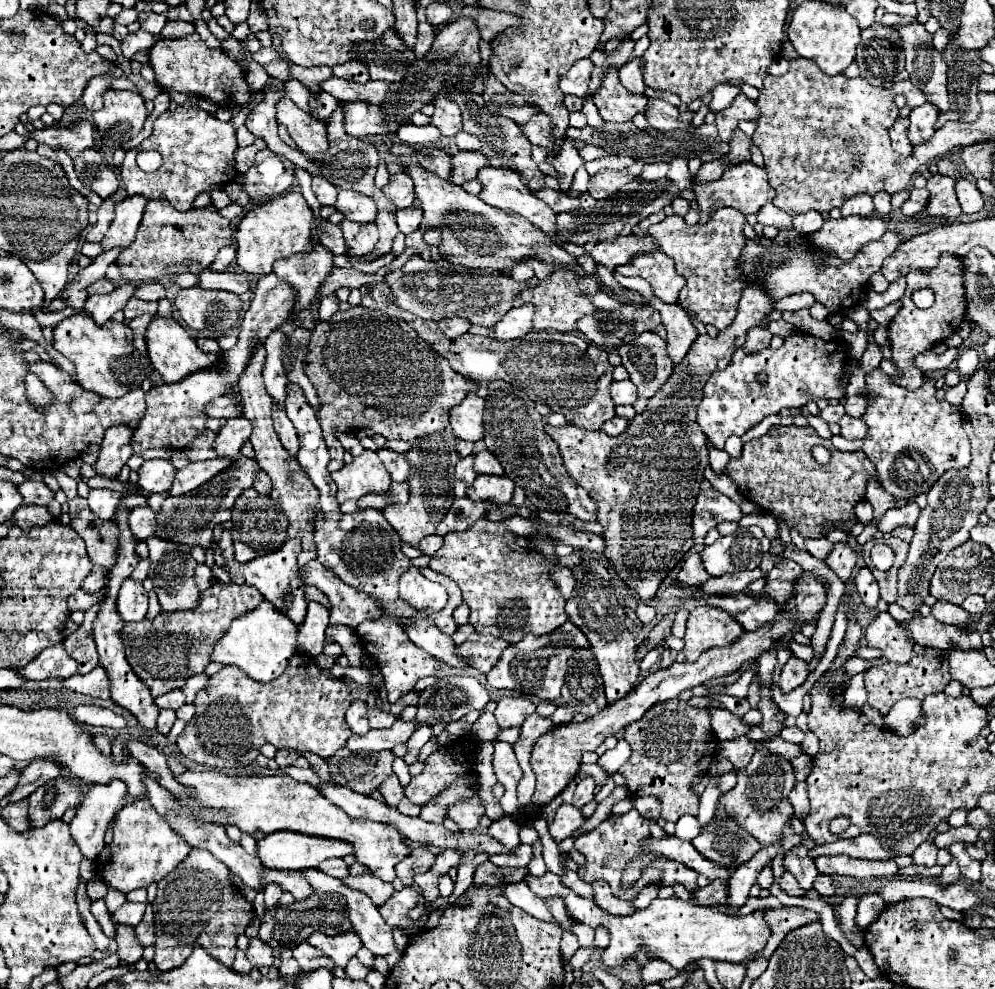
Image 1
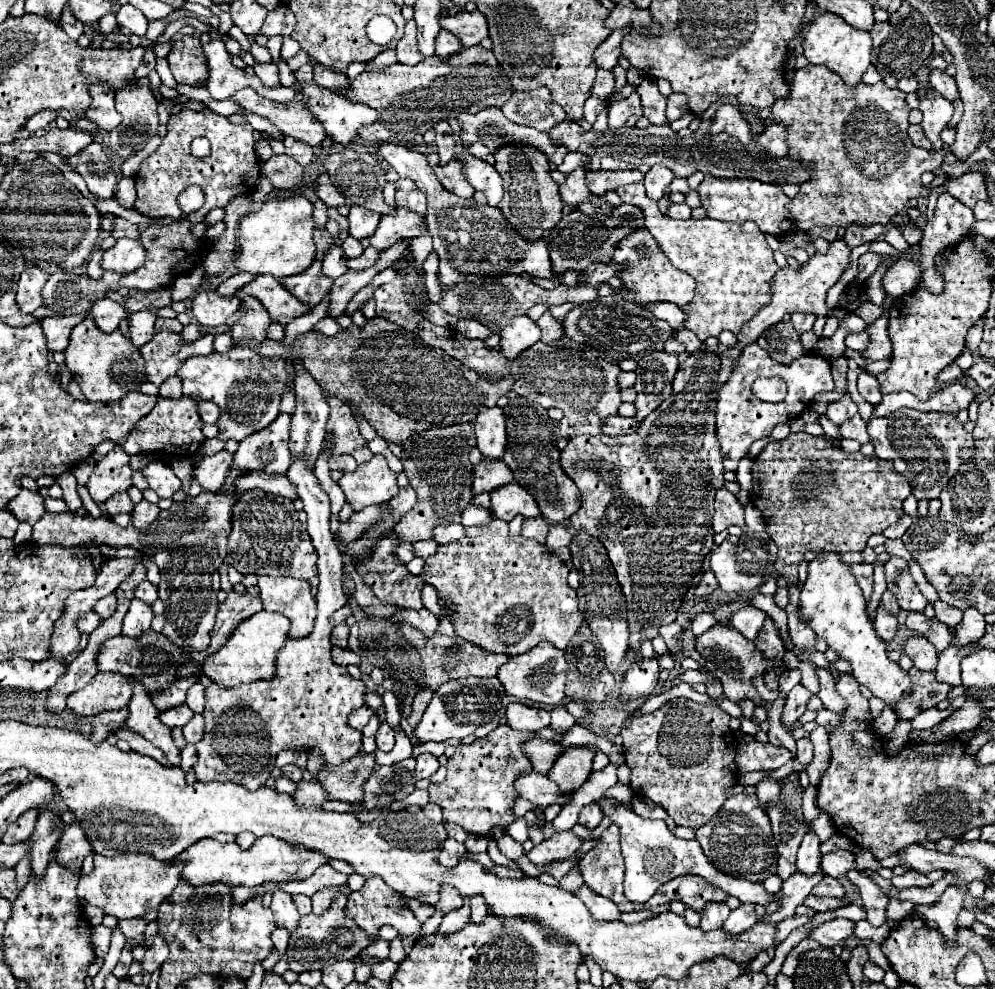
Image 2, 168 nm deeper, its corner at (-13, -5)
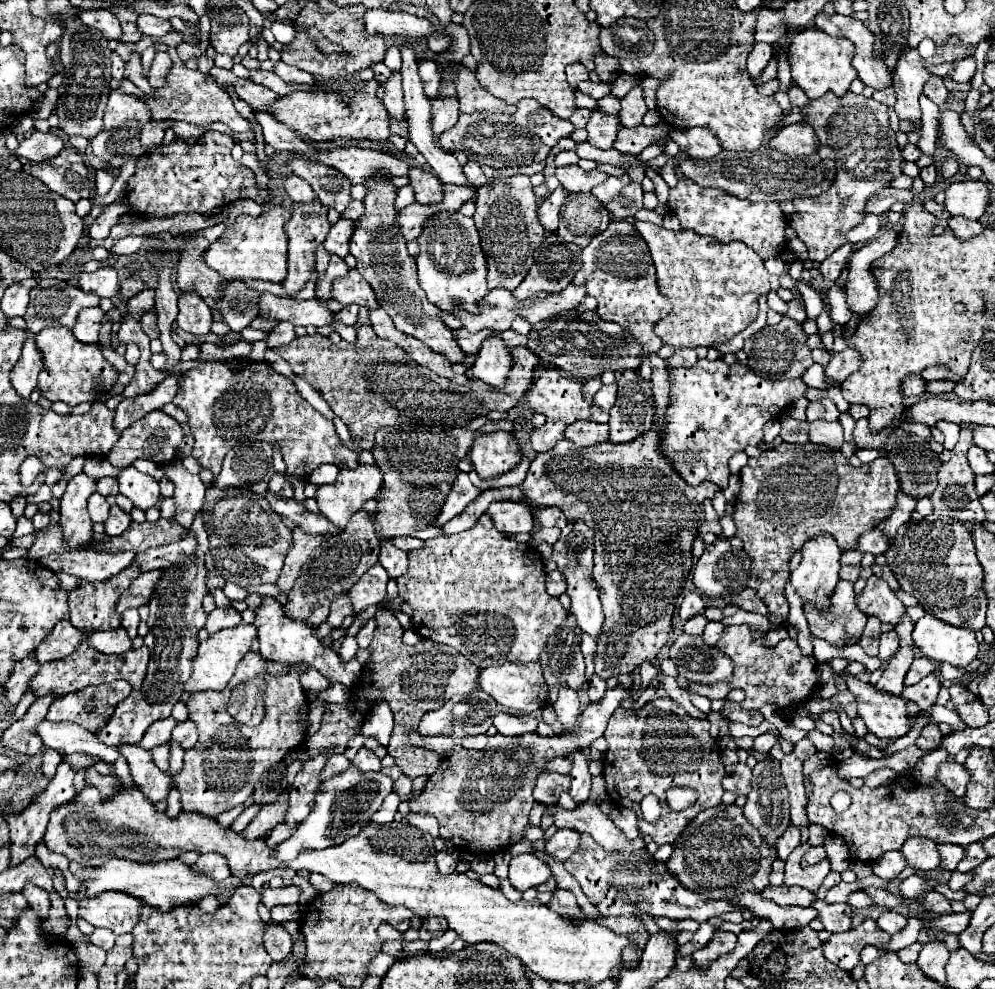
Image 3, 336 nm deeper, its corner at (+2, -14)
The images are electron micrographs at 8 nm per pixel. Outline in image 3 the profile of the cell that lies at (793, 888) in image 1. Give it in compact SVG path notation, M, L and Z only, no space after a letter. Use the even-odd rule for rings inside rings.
M815 900L811 907L819 912L819 920L823 922L825 930L831 934L837 932L847 932L851 928L851 918L853 910L849 904L825 904L825 900Z

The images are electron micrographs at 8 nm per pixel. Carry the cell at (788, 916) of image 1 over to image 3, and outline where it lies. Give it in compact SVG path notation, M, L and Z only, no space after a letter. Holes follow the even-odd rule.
M867 918L861 926L851 928L847 934L831 934L831 940L823 944L825 958L839 966L841 970L851 972L861 962L861 950L865 946L885 948L889 942L889 934L877 930L875 920Z

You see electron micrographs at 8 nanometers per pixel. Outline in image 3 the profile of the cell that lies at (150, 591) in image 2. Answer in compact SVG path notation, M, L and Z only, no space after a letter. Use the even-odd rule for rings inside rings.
M135 608L133 610L125 610L125 614L123 614L123 628L127 630L127 634L129 634L131 640L137 638L137 626L139 626L139 614L137 614L137 610Z

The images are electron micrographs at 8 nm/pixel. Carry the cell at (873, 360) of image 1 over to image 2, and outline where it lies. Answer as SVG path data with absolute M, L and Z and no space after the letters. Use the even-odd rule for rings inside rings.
M860 371L860 375L858 375L858 391L872 405L878 405L878 401L882 399L880 383L876 381L876 375L872 375L868 371Z

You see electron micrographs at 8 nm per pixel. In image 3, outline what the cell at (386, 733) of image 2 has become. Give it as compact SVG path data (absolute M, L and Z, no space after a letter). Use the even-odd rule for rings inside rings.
M361 748L357 752L357 756L353 758L353 764L361 770L361 772L379 772L381 770L381 760L375 756L373 750L369 748Z

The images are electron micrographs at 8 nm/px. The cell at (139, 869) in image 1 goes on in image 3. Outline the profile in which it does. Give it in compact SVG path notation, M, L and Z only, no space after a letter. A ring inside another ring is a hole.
M105 892L97 898L79 900L79 916L93 926L111 930L113 934L127 934L137 924L141 902L121 892Z

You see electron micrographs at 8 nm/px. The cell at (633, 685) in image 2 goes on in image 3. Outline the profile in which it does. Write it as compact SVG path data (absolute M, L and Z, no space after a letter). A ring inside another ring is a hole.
M617 686L615 690L607 690L605 698L597 704L589 704L585 708L585 716L581 716L579 722L575 722L573 728L559 736L543 738L539 734L525 734L525 736L515 736L507 738L503 734L495 734L489 738L489 744L485 750L467 750L463 746L455 746L453 754L441 762L437 772L427 780L423 792L419 796L413 796L409 802L411 812L417 814L431 814L439 820L439 830L441 838L451 840L457 848L473 852L473 854L495 854L499 850L507 850L521 838L525 838L525 828L529 826L529 810L535 804L531 792L535 788L537 776L545 770L545 764L551 762L557 756L567 756L577 750L585 750L593 740L603 736L607 720L611 718L613 710L619 708L621 700L629 696L627 690Z

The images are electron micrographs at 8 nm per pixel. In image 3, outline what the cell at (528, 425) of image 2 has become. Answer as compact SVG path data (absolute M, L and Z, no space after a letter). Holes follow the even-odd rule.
M541 508L541 510L531 510L533 516L537 516L539 526L559 526L565 528L565 514L559 508Z

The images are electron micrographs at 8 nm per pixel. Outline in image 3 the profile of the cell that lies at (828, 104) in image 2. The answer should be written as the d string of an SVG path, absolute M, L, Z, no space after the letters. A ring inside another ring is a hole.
M847 92L837 98L835 94L825 94L819 100L811 100L803 108L805 122L815 128L815 134L821 142L821 158L833 158L837 162L837 180L827 194L815 198L797 198L795 214L791 216L797 236L805 242L811 260L825 260L839 246L843 246L845 234L857 226L863 218L863 206L869 194L887 188L893 178L901 175L901 152L897 150L896 135L889 128L887 106L865 98L863 94Z

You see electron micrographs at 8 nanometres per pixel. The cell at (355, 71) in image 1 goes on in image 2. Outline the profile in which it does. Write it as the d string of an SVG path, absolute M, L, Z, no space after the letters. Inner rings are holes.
M386 49L386 51L380 53L376 59L368 61L368 63L366 63L366 69L386 69L386 67L390 67L390 65L394 65L394 63L396 63L396 53L394 53L394 49Z

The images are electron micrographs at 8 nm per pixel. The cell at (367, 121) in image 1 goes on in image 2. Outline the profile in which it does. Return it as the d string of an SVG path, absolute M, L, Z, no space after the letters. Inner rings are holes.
M302 83L306 103L324 121L326 135L330 135L336 143L350 145L352 139L358 137L360 127L368 127L376 121L378 113L376 109L354 103L348 97L342 97L340 93L320 87L316 83Z

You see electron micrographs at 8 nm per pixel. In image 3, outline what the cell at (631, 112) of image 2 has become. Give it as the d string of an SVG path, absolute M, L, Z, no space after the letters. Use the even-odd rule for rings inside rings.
M595 110L587 122L587 132L589 132L589 144L601 150L609 150L613 148L615 136L617 136L617 116L611 114L603 114L599 110Z

